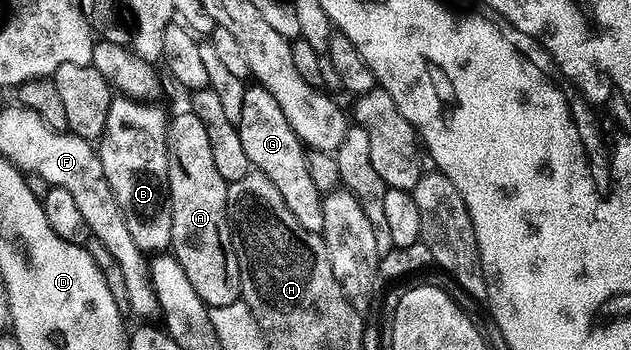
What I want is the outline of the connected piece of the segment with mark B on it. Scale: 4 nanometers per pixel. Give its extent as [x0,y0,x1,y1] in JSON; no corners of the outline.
[97,98,171,253]

